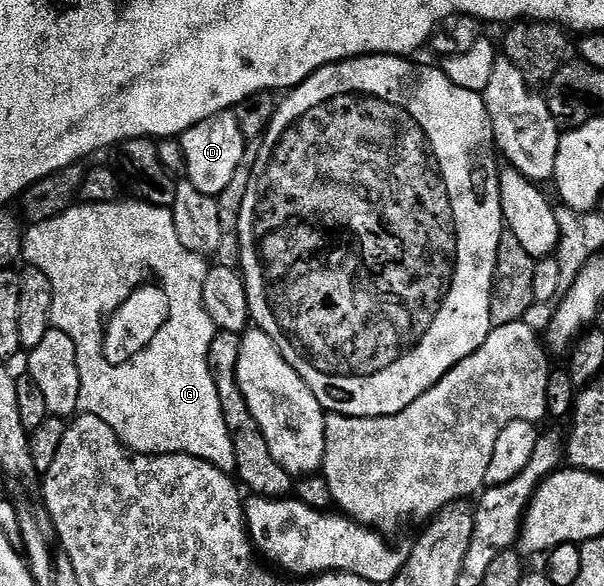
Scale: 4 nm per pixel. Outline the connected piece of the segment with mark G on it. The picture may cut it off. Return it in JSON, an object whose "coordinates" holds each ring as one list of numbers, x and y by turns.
{"coordinates":[[129,199,129,204,85,204,73,206,61,216,50,218,41,224,33,224,24,234,23,259,31,267,42,270,46,278,50,278,52,287,52,327,70,334,70,342,74,342,74,350,78,350,78,378,82,378,82,390,78,394,79,411,85,416,102,418,110,430,133,452,141,456,193,456,199,460,210,462,215,468,229,474,235,473,234,446,226,426,226,418,222,414,222,402,218,398,218,386,214,386,214,378,210,374,208,355,210,342,214,342,218,331,210,314,204,309,202,302,202,286,210,264,197,252,186,250,182,242,178,242,178,230,174,230,174,218,171,208,159,208,153,204,145,204,143,200]]}

